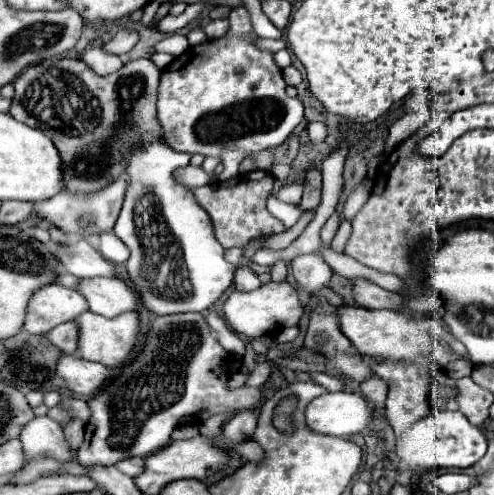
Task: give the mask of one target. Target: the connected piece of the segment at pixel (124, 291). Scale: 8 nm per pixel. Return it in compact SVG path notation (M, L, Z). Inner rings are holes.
M81 279L79 291L89 301L89 309L103 317L117 317L141 307L137 291L121 279Z

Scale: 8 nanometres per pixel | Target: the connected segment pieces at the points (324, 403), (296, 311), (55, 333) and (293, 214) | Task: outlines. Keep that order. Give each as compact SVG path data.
M347 391L321 395L305 409L305 421L311 431L337 437L363 431L371 419L371 403L365 397Z
M269 281L251 293L233 291L223 303L221 313L229 329L233 329L237 335L245 335L247 339L255 339L267 333L277 333L289 325L297 325L303 315L303 307L299 303L299 295L295 287L291 287L287 281L285 283Z
M75 321L63 323L61 327L55 327L51 333L45 335L55 347L59 347L63 353L71 355L77 351L77 339L79 339L79 327Z
M271 197L269 199L269 203L267 203L267 209L279 219L279 221L283 221L283 225L285 225L285 229L289 229L289 227L293 227L295 223L297 223L297 219L301 217L301 207L299 205L289 205L289 203L281 203L281 201L277 201L275 197Z

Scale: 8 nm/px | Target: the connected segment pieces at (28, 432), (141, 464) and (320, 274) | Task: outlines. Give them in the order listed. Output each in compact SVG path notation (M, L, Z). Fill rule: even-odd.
M33 417L19 435L23 449L25 449L25 461L33 459L33 455L53 455L53 459L65 459L75 461L75 455L69 455L69 447L65 447L65 435L63 427L53 421L51 417Z
M133 457L133 459L125 459L125 461L117 463L115 467L129 477L139 477L145 471L145 461L141 457Z
M303 255L303 257L293 259L291 273L293 273L297 285L307 295L315 295L317 291L325 289L333 277L331 267L317 255Z

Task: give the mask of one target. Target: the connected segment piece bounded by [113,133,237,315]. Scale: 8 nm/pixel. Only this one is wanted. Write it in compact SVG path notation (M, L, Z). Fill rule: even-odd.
M143 133L141 143L133 151L129 165L125 169L125 175L127 175L125 201L123 201L119 219L113 227L115 235L131 251L131 257L127 261L127 271L129 271L131 281L135 283L143 305L157 315L207 311L223 295L223 291L227 287L231 287L233 275L237 269L237 265L233 265L225 259L225 249L215 239L211 217L197 203L193 189L177 183L173 177L173 173L177 169L189 165L189 159L191 159L189 153L173 151L169 145L161 143L161 139L155 139L151 133Z

